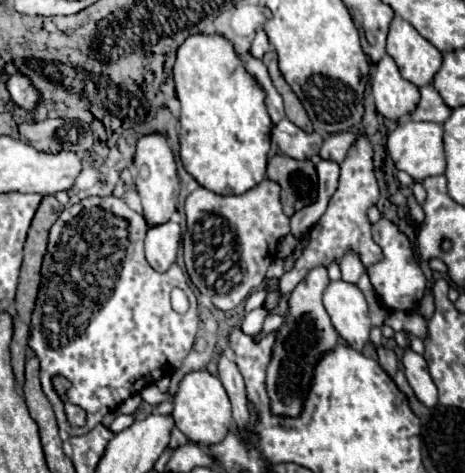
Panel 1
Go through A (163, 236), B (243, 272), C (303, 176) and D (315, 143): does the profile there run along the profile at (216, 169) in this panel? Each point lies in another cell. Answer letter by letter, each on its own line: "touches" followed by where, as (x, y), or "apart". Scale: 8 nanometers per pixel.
A: apart
B: touches (232, 194)
C: touches (266, 164)
D: touches (270, 135)

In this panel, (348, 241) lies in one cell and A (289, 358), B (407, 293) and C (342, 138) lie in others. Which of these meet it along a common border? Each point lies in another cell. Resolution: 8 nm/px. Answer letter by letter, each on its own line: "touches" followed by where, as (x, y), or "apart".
A: touches (305, 277)
B: touches (377, 245)
C: touches (349, 150)

